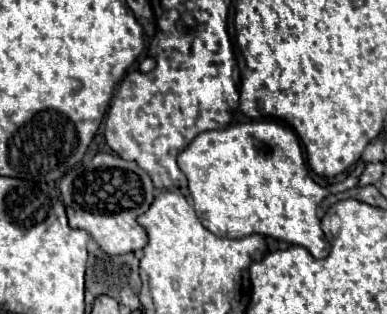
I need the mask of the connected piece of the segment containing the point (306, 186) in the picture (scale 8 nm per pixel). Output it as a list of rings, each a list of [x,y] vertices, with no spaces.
[[[251,120],[230,124],[222,130],[208,130],[198,134],[180,154],[178,166],[188,178],[188,188],[194,200],[194,210],[200,222],[216,236],[224,238],[246,238],[250,234],[262,234],[276,240],[284,240],[288,244],[296,244],[306,248],[314,258],[326,258],[330,252],[330,244],[326,242],[320,220],[318,220],[318,204],[324,196],[337,194],[354,188],[363,172],[366,163],[359,160],[355,169],[347,178],[329,187],[318,186],[308,172],[304,162],[302,146],[298,142],[296,132],[274,120]]]

